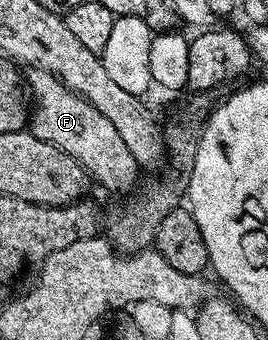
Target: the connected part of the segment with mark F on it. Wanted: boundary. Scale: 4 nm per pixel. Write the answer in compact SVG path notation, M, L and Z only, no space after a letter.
M28 68L25 85L33 102L29 109L29 131L33 136L65 151L65 155L82 165L87 170L88 178L94 184L96 181L101 188L111 193L127 194L136 188L135 180L141 173L141 166L133 159L129 147L125 147L117 127L113 127L113 123L109 123L97 107L93 107L84 97L78 97L44 69Z

